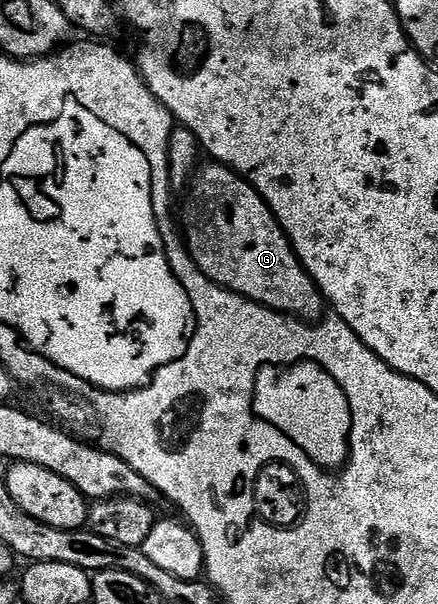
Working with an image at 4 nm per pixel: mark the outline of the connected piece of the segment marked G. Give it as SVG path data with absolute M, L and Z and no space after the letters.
M214 161L208 167L200 166L190 188L192 199L187 203L187 219L191 222L191 232L185 235L185 246L191 260L199 266L199 271L209 277L218 287L244 295L262 307L272 307L284 315L294 315L304 321L318 321L325 315L325 300L319 287L312 281L311 274L291 247L291 241L283 232L269 205L255 192L247 180L242 179L229 167Z

